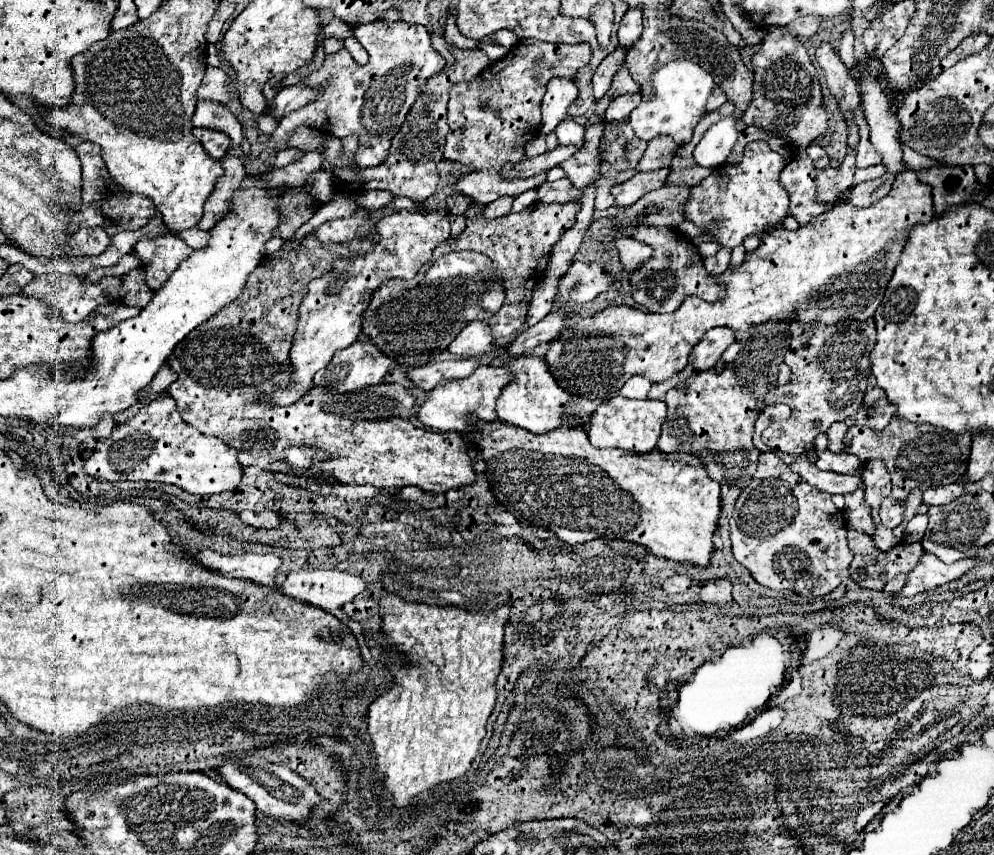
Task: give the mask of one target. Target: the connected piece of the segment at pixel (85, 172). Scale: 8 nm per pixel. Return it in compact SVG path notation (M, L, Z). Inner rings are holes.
M80 143L76 147L76 153L82 161L82 209L80 209L80 213L72 213L72 221L70 221L68 229L78 231L82 227L104 225L106 229L112 229L112 233L116 235L118 231L124 231L124 229L140 229L140 227L148 225L148 221L156 215L154 203L144 195L124 193L112 181L112 177L108 177L108 169L104 165L100 145Z

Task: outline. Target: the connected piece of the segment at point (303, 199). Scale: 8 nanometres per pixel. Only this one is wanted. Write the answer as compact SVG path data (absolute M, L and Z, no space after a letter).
M292 189L284 197L280 197L278 207L280 207L282 217L280 217L280 227L274 229L273 236L290 239L294 231L314 215L314 209L318 207L318 203L308 191Z

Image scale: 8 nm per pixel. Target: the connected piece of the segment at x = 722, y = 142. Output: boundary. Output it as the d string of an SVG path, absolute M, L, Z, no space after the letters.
M724 117L714 123L694 149L694 161L700 167L718 167L726 163L734 143L738 141L738 127L734 117Z

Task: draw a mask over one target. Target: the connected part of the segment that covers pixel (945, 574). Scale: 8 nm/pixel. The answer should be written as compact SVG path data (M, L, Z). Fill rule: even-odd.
M922 553L916 569L908 575L908 581L906 581L904 589L898 593L898 597L914 597L918 593L938 589L938 587L942 587L942 585L946 585L950 581L960 579L962 575L966 575L974 567L978 567L976 557L960 559L960 561L952 563L952 565L946 565L936 555Z

